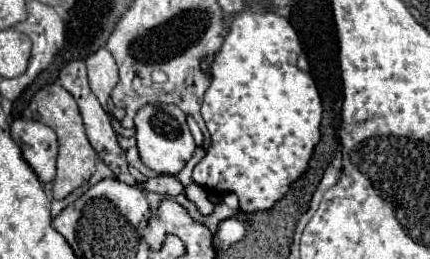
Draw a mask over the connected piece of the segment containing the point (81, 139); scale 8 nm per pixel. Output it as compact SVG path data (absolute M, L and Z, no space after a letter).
M58 82L40 88L30 100L30 110L32 110L32 118L50 126L58 134L60 154L58 154L58 172L56 172L56 178L54 178L54 198L62 200L74 188L78 188L78 186L82 186L90 180L90 176L96 172L98 154L84 134L82 116L80 116L80 110L78 110L74 96L68 90L64 90Z

